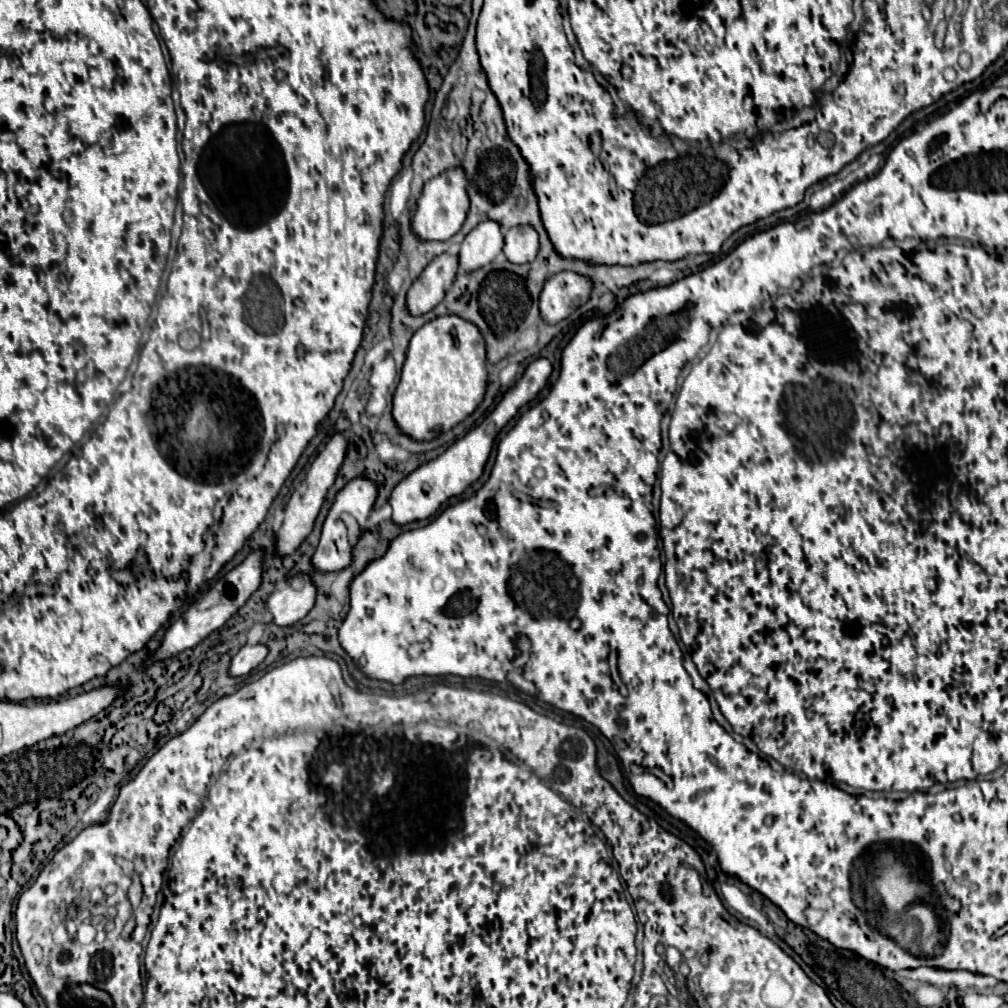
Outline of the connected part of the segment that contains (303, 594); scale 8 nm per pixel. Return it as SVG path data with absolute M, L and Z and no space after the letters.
M308 576L290 578L284 588L274 590L268 596L266 608L272 614L272 622L276 626L292 626L300 618L304 618L314 606L316 588L312 586Z

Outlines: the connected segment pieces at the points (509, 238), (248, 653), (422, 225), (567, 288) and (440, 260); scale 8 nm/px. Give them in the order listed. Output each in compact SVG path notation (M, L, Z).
M514 226L504 232L502 252L512 264L532 262L538 252L538 234L530 226Z
M262 644L256 646L244 646L230 662L228 674L230 676L246 676L250 670L254 670L268 654L268 648Z
M462 168L446 170L440 176L428 180L424 184L422 196L416 202L416 210L410 218L410 228L420 240L436 240L444 242L450 240L464 224L468 212L468 196L466 196L466 178Z
M560 272L546 280L540 290L540 318L546 324L558 324L576 312L590 296L590 280L574 274Z
M452 254L436 256L424 272L414 280L406 294L406 308L412 316L422 316L430 312L438 302L442 302L446 290L452 286L458 270L458 258Z

